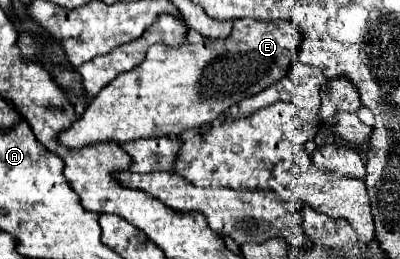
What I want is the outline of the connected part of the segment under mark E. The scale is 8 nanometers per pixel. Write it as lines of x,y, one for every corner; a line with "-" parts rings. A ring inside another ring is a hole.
238,19
234,23
234,31
230,33
230,37
226,39
208,39
208,37
202,37
200,41
190,41
190,43
184,43
184,45
178,45
178,47
168,47
164,43
156,43
148,49
148,55
146,59
142,61
142,65
138,65
136,69
128,71
128,73
122,73
118,75
114,81
110,81
104,89
100,89
100,93
96,97
90,99
90,103
86,105
84,113
72,123
70,129
64,129
58,139
62,141
62,145
66,147
72,147
72,149
82,149
82,147
88,147
88,145
96,145
96,143
106,143
106,141
112,141
112,143
118,143
118,145
124,145
128,141
136,141
136,139
150,139
150,137
178,137
190,129
200,129
200,127
208,127
212,121
220,119
226,111
230,111
232,107
236,107
242,99
250,97
250,95
256,95
260,91
264,91
266,87
274,85
276,81
282,81
286,75
288,75
288,69
298,61
298,47
300,47
300,29
294,25
294,23
288,23
288,21
278,21
276,25
274,23
262,23
262,21
256,21
256,19

